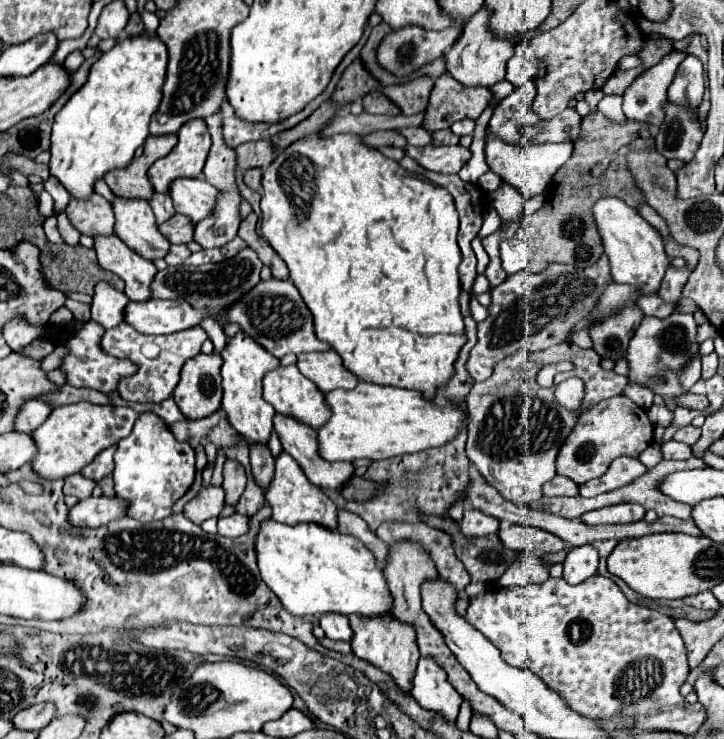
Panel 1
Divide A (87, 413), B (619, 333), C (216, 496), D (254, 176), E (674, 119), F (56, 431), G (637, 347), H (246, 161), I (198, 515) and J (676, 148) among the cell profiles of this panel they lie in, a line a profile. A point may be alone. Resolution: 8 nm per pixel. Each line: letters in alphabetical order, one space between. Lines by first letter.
A F
B
C I
D
E J
G
H

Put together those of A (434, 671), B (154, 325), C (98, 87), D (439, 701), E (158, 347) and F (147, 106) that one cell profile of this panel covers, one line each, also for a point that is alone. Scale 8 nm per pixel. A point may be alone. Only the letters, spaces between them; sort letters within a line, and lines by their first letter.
A D
B
C F
E

